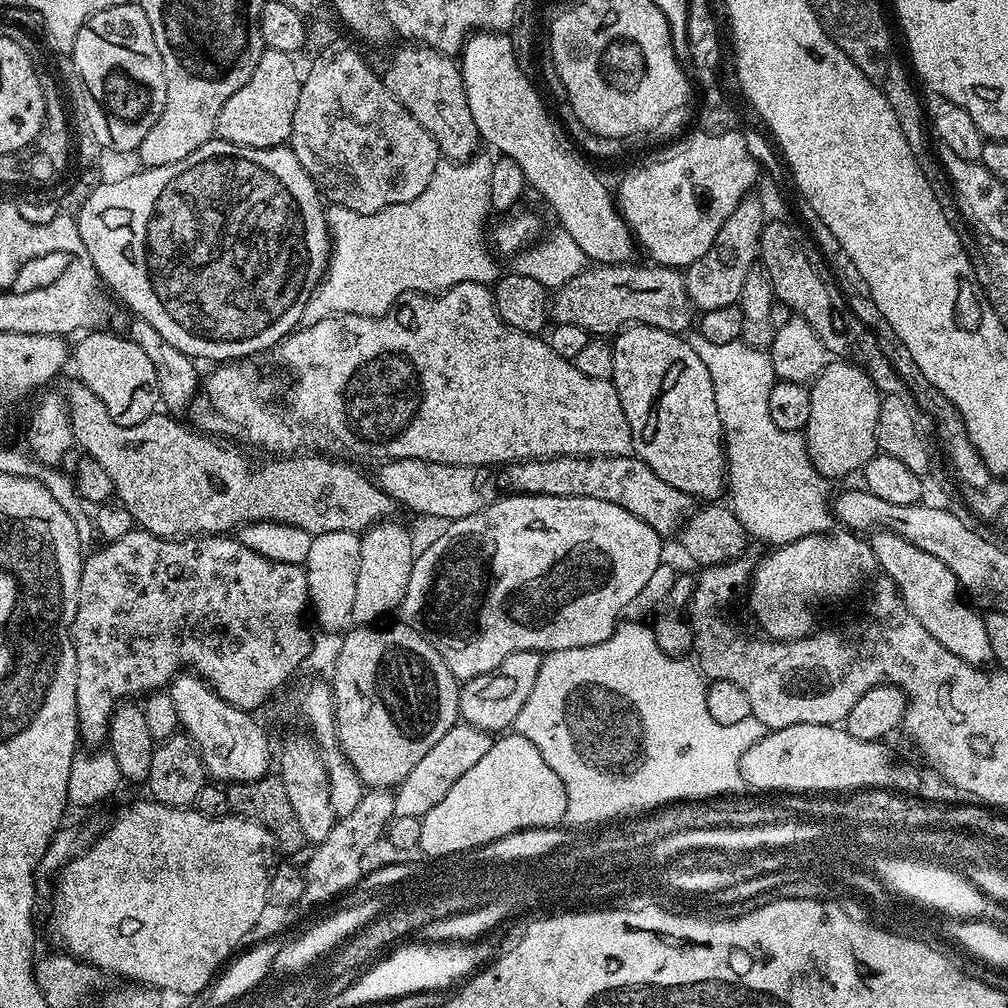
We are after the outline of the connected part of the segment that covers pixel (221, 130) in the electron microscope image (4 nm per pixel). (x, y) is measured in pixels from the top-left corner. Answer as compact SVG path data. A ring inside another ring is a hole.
M264 49L246 86L242 86L231 98L226 98L226 106L222 106L216 123L219 139L251 148L278 148L291 141L302 79L301 69L299 72L292 60L295 59L282 50Z

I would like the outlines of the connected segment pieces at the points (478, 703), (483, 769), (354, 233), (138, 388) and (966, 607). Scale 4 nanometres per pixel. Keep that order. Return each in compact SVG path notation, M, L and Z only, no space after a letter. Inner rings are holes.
M539 652L510 654L510 658L503 660L492 672L463 681L460 684L460 720L489 734L511 729L518 718L518 710L526 706L526 698L530 698L530 690L534 690L541 659Z
M504 734L493 739L486 755L475 766L470 766L470 770L466 770L466 774L462 774L462 778L450 786L446 798L442 798L442 802L438 802L438 806L434 806L434 810L427 812L421 819L419 851L424 854L431 850L452 852L452 848L468 848L468 844L480 844L480 840L494 840L494 837L500 836L500 832L508 832L508 828L520 828L520 824L533 828L536 824L548 824L548 820L556 820L556 816L564 812L564 804L568 799L564 788L560 788L560 778L552 776L552 772L548 772L548 764L544 762L540 760L538 746L526 738Z
M477 154L470 160L454 161L441 159L440 165L434 170L434 178L430 178L430 183L426 186L426 190L422 190L422 194L418 194L418 198L410 198L410 202L398 202L398 206L386 206L382 210L378 210L374 214L358 214L357 212L351 212L345 208L337 208L335 206L327 209L326 215L328 217L328 234L332 237L332 250L328 253L328 268L324 272L324 279L320 281L320 287L317 288L315 296L310 298L310 302L306 302L306 310L302 310L302 318L300 319L299 327L305 328L306 326L314 326L314 322L322 322L322 318L330 318L331 316L345 316L346 314L358 314L359 316L385 316L388 313L392 305L400 299L401 296L405 296L408 292L427 292L429 294L435 294L437 292L445 292L447 288L453 288L458 286L462 282L474 282L475 284L486 284L489 286L495 285L496 281L500 279L502 275L502 268L492 261L494 257L493 249L490 247L489 237L486 235L486 228L484 232L484 223L487 222L488 216L492 212L492 203L490 202L490 170L492 169L493 157L491 155L484 156L485 154Z
M92 330L77 339L81 340L76 344L76 352L74 348L75 375L94 390L98 398L102 398L106 411L118 426L134 426L157 411L160 404L158 374L154 362L150 362L150 358L146 358L144 351L127 335L115 336L104 331L108 330Z
M876 530L871 533L872 559L879 571L894 582L906 610L930 630L933 638L938 638L946 650L958 654L966 662L984 666L992 660L990 634L986 634L984 616L962 595L960 583L950 574L950 566L926 550L918 550L914 542L902 538L897 532Z

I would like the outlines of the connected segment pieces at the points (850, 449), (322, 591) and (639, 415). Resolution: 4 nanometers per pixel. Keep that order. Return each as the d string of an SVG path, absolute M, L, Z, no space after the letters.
M830 362L811 383L810 417L803 431L810 462L832 482L839 476L859 473L878 451L876 434L882 399L879 388L859 365L842 363Z
M334 530L330 534L318 534L312 537L310 542L310 554L307 555L304 564L302 565L306 574L306 582L308 583L308 599L310 601L311 615L316 615L316 620L324 628L340 628L344 623L349 623L352 620L352 611L354 610L354 586L358 586L358 558L360 557L360 536L354 532L346 530Z
M633 324L615 333L611 341L614 354L611 381L618 390L618 398L630 426L632 452L646 462L646 466L650 466L662 482L670 482L674 490L682 490L700 502L716 502L726 492L724 427L714 402L714 382L710 382L710 370L706 362L694 354L691 343L684 339L683 335L645 324Z

